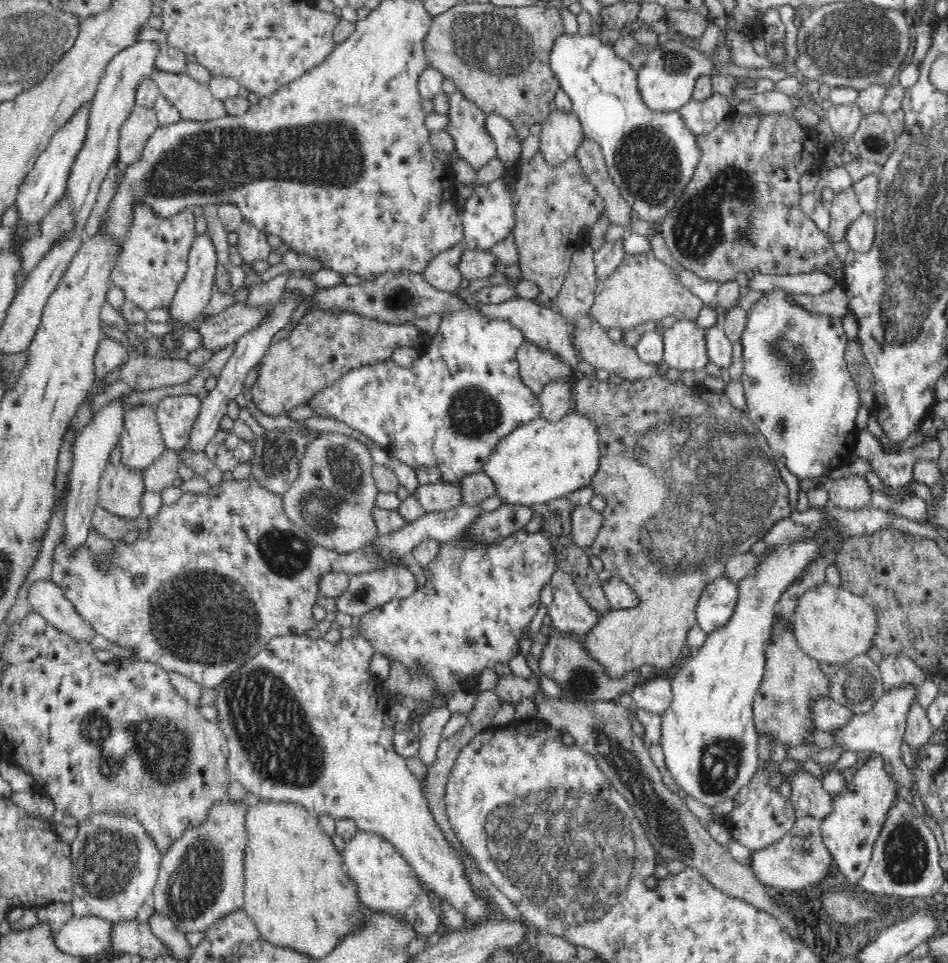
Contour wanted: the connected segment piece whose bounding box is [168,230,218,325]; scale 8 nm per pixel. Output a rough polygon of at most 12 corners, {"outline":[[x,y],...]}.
{"outline":[[210,231],[189,250],[169,319],[192,321],[210,300],[218,264]]}

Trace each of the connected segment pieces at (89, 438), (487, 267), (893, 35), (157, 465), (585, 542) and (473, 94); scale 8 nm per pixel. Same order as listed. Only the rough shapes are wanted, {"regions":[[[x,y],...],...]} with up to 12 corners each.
{"regions":[[[126,404],[102,407],[75,438],[65,544],[84,544]],[[465,248],[458,269],[470,282],[504,267],[490,250]],[[816,8],[794,65],[830,88],[889,86],[912,44],[898,10]],[[166,449],[142,471],[144,490],[172,488],[181,466]],[[589,504],[571,514],[574,542],[594,544],[603,514]],[[461,2],[430,65],[515,129],[556,110],[558,9]]]}

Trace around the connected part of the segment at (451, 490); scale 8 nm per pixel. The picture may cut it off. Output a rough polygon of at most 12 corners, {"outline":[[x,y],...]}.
{"outline":[[419,484],[411,495],[426,514],[453,509],[460,487]]}

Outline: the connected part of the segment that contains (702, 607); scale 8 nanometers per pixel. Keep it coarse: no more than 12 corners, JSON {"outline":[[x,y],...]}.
{"outline":[[728,577],[702,591],[695,615],[704,632],[724,626],[738,600]]}

